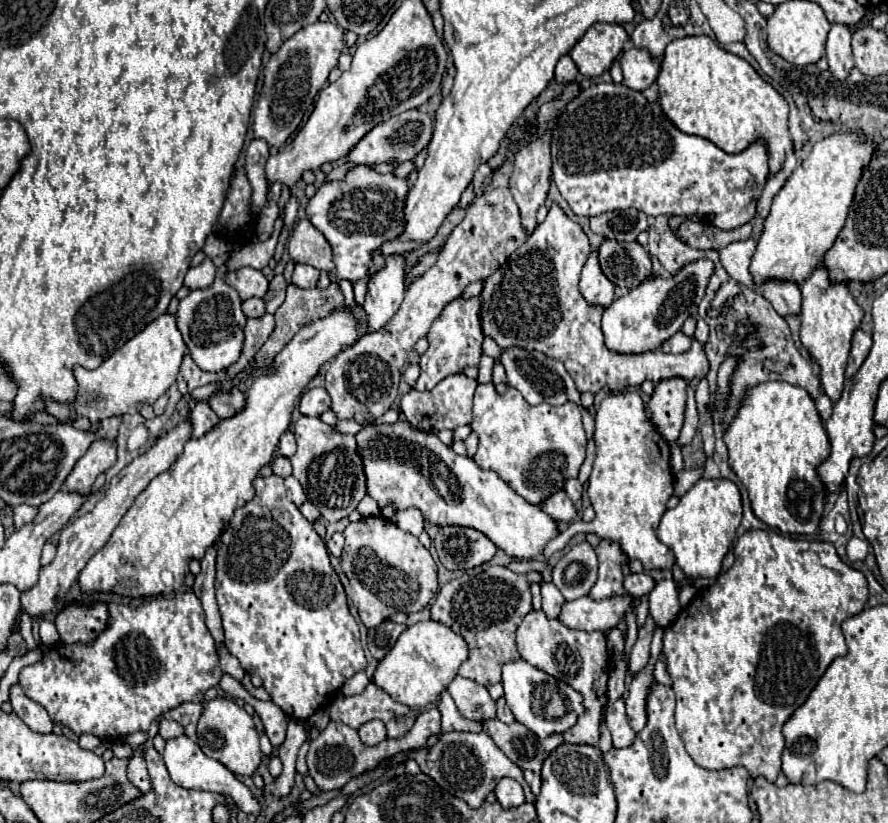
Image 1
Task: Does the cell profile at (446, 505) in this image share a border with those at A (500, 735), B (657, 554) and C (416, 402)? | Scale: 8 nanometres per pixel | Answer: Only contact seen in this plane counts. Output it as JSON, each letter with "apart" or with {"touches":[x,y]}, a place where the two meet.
{"A":"apart","B":{"touches":[548,541]},"C":{"touches":[420,428]}}

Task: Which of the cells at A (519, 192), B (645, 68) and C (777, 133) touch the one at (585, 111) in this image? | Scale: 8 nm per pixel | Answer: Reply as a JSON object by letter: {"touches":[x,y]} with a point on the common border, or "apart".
{"A":{"touches":[550,154]},"B":{"touches":[631,89]},"C":{"touches":[713,142]}}

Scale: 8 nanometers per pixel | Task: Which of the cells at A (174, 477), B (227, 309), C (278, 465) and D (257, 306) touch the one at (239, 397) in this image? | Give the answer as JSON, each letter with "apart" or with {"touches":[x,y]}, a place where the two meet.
{"A":{"touches":[238,411]},"B":"apart","C":"apart","D":"apart"}

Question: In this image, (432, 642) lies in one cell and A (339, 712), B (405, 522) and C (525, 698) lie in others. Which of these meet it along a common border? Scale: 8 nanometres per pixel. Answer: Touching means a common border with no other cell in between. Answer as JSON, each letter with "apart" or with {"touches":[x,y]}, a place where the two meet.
{"A":{"touches":[392,697]},"B":"apart","C":"apart"}

